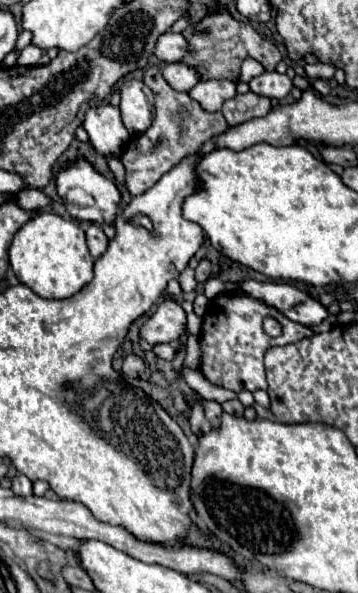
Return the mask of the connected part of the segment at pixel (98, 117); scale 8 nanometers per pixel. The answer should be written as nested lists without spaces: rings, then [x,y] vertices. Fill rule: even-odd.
[[[101,104],[89,108],[83,126],[89,134],[89,142],[103,156],[107,154],[119,156],[129,140],[129,132],[121,122],[119,106],[113,104]]]

